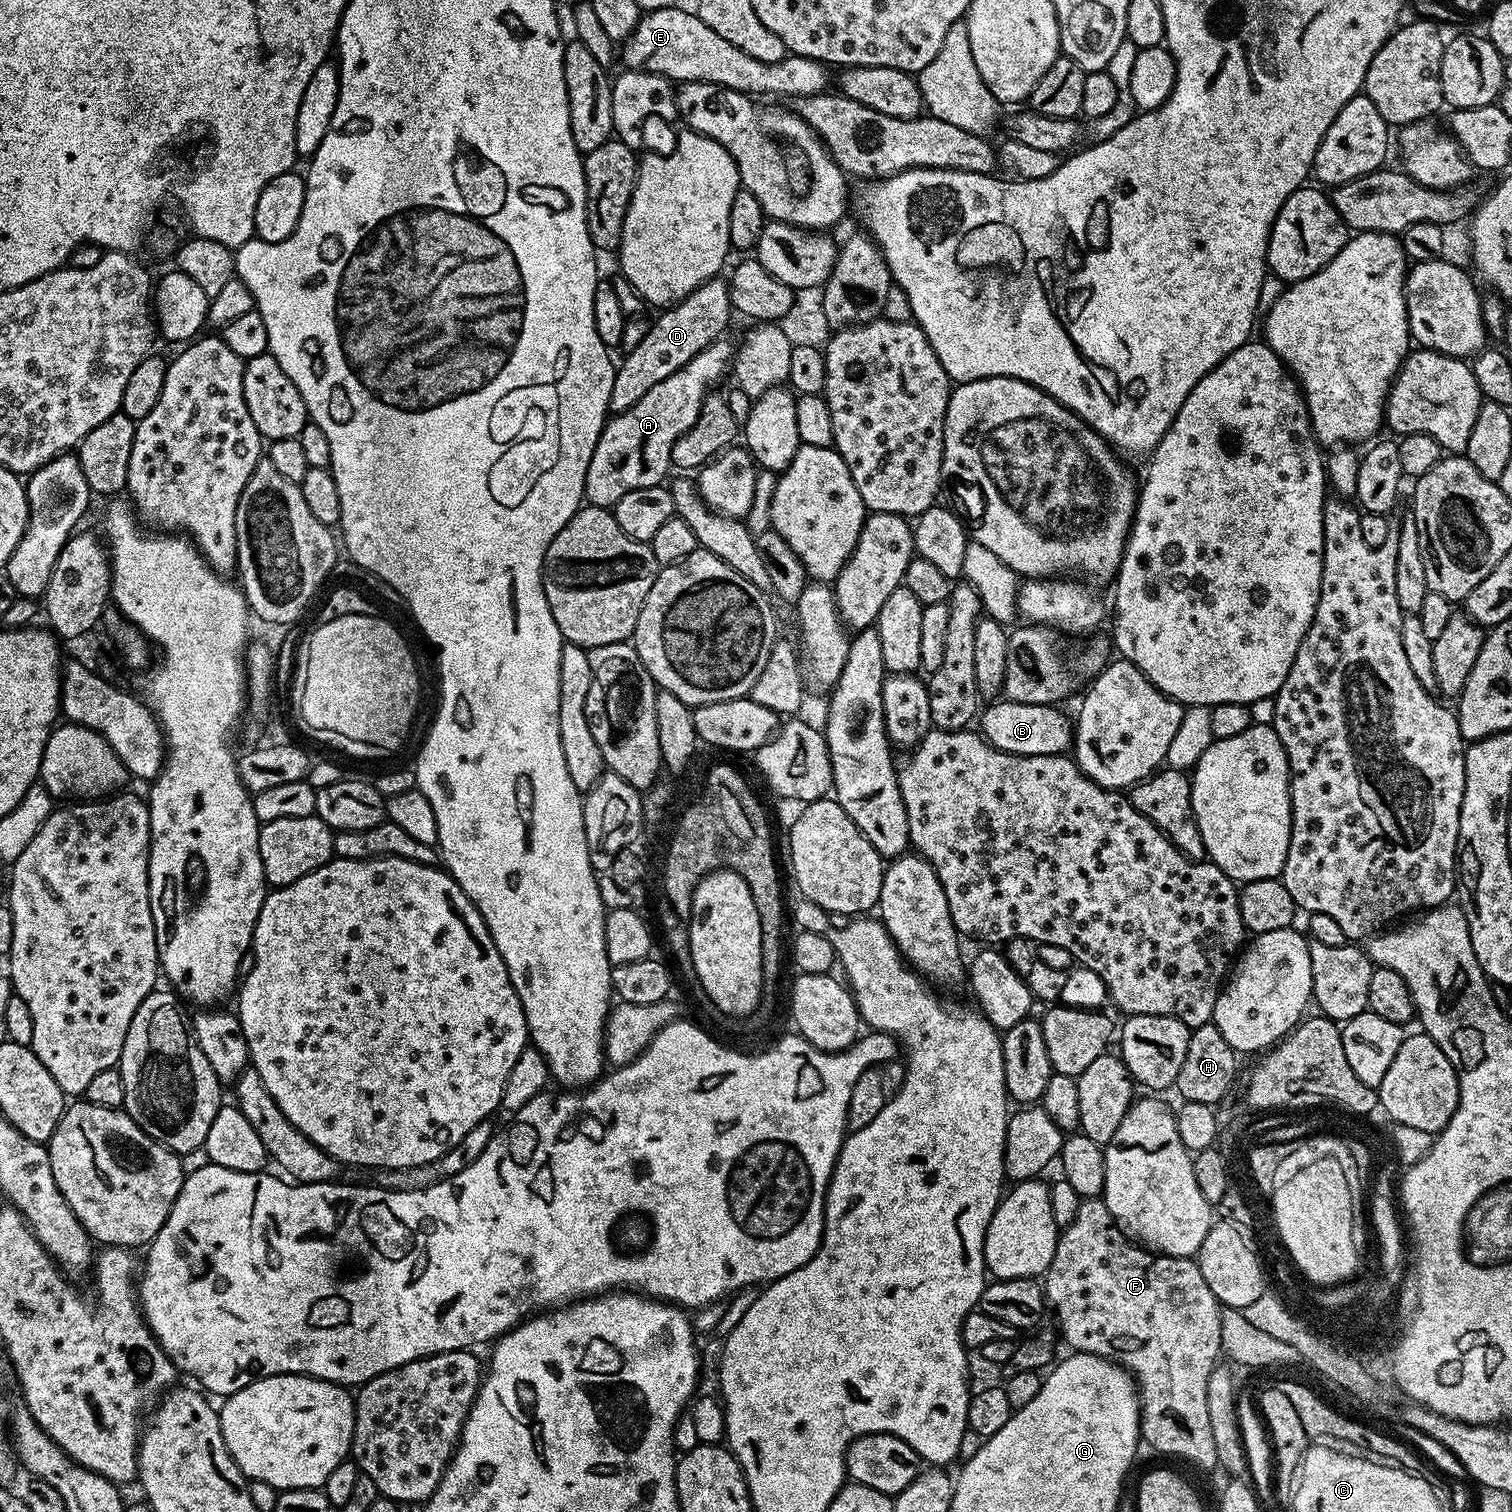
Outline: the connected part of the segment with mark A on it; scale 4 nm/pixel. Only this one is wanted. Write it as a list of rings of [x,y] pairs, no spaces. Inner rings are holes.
[[[728,338],[715,340],[702,350],[686,366],[682,366],[670,378],[658,382],[646,390],[634,406],[625,412],[617,412],[605,423],[602,434],[594,446],[590,466],[586,470],[584,500],[593,508],[611,509],[630,490],[642,490],[646,486],[664,484],[664,475],[672,468],[672,447],[674,442],[698,418],[698,410],[704,397],[720,379],[730,372],[734,359],[734,344]]]

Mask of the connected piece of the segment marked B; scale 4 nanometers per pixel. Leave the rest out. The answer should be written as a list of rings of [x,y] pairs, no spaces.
[[[997,699],[983,709],[978,716],[978,731],[985,736],[998,750],[1006,750],[1006,754],[1022,754],[1023,756],[1062,756],[1073,747],[1074,724],[1059,712],[1059,707],[1050,704],[1027,704],[1013,700]]]

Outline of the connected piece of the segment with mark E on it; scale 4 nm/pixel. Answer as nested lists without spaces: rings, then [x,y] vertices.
[[[679,6],[644,12],[638,26],[622,44],[622,64],[628,70],[656,72],[673,82],[697,80],[703,84],[718,84],[735,92],[747,92],[764,98],[768,94],[813,96],[829,87],[829,65],[820,64],[810,58],[785,55],[784,59],[767,64],[750,58],[738,46],[726,42],[722,34],[714,34],[706,22],[695,11]]]

